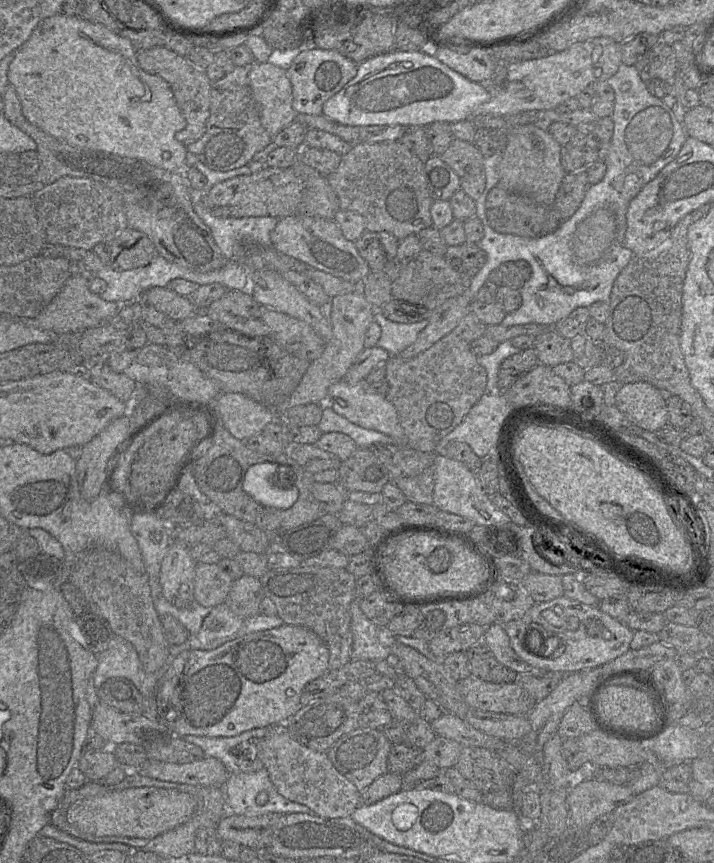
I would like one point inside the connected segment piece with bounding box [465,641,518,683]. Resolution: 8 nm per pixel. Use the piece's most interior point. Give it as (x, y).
(483, 664)

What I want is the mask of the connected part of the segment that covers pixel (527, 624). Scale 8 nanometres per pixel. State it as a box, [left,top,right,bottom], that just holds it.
[503,595,634,673]

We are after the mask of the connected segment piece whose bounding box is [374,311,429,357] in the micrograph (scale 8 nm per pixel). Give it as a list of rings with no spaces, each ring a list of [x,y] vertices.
[[[375,311],[374,320],[382,329],[376,346],[385,349],[391,357],[399,356],[413,344],[429,324],[428,319],[413,323],[397,323],[387,319],[381,311]]]

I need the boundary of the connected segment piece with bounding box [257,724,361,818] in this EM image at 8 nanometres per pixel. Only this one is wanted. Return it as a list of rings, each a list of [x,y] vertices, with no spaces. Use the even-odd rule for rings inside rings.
[[[287,724],[266,728],[267,735],[259,742],[257,757],[279,794],[308,807],[321,818],[351,818],[360,805],[361,792],[337,771],[328,754],[311,750],[299,743],[290,735]]]

